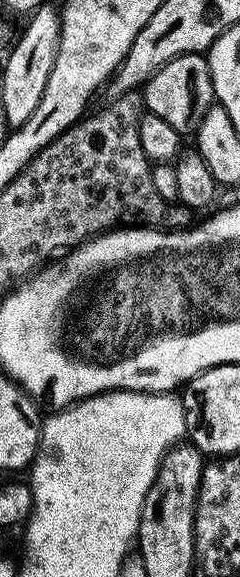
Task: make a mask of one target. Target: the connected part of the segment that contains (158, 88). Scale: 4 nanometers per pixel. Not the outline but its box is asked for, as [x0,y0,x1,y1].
[143,53,217,134]

